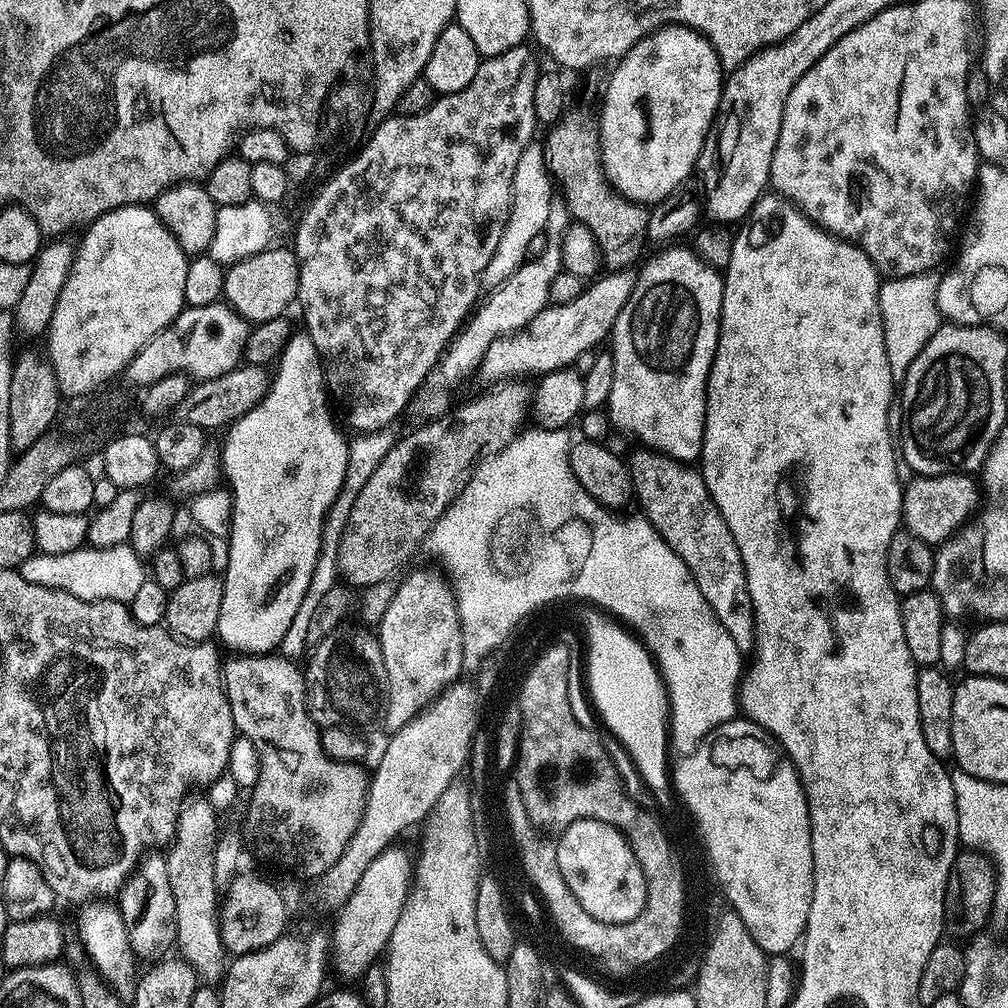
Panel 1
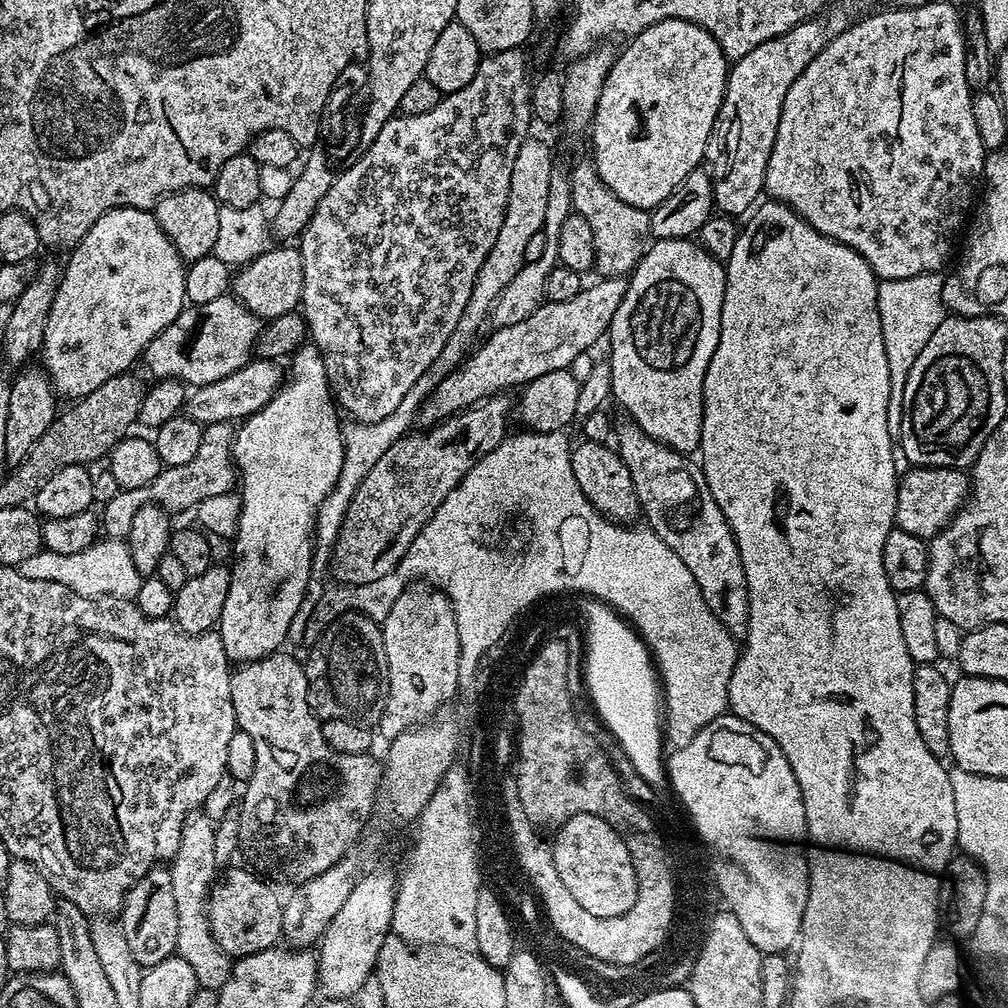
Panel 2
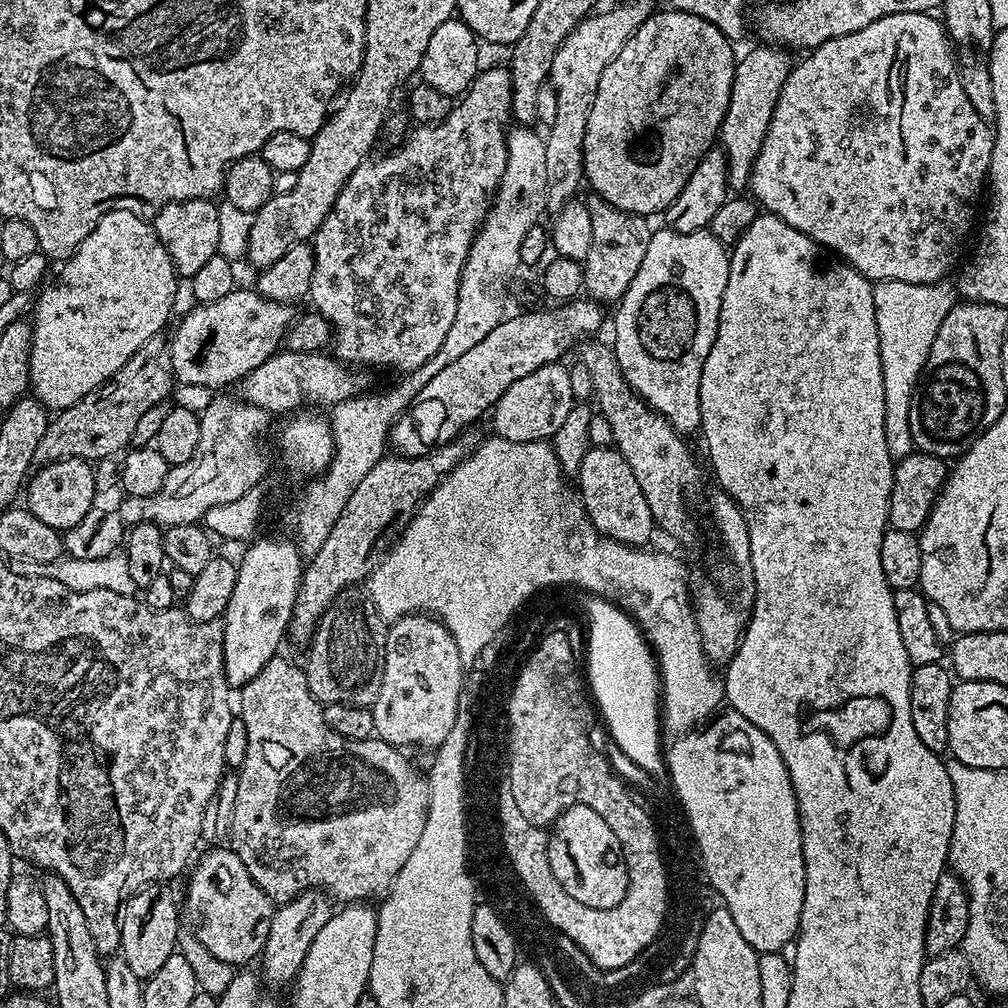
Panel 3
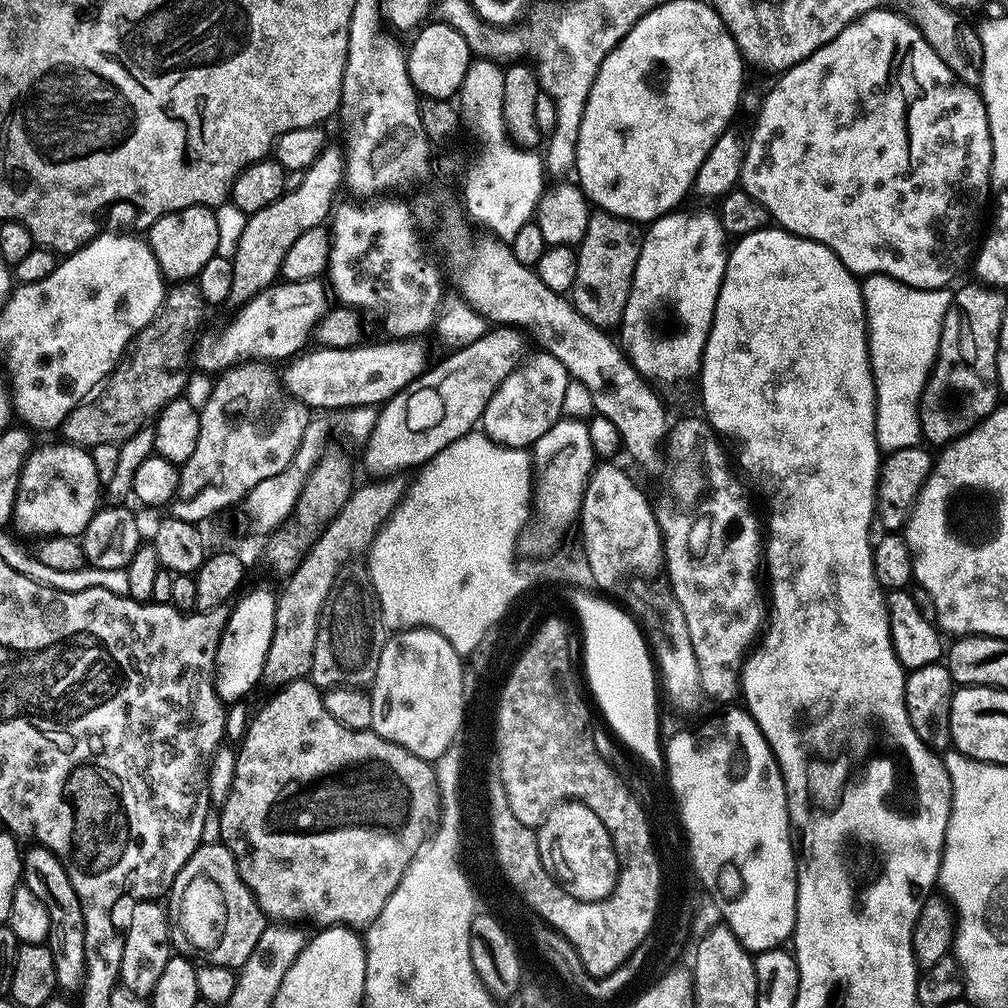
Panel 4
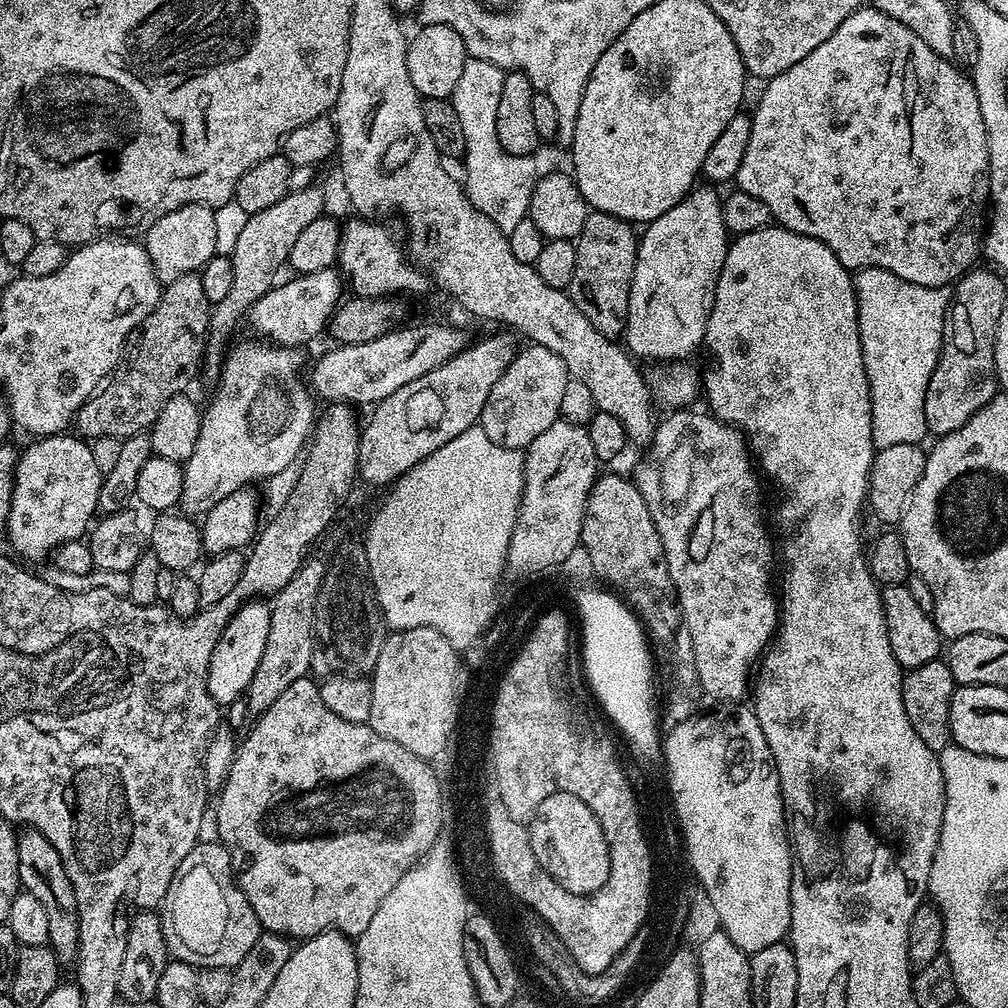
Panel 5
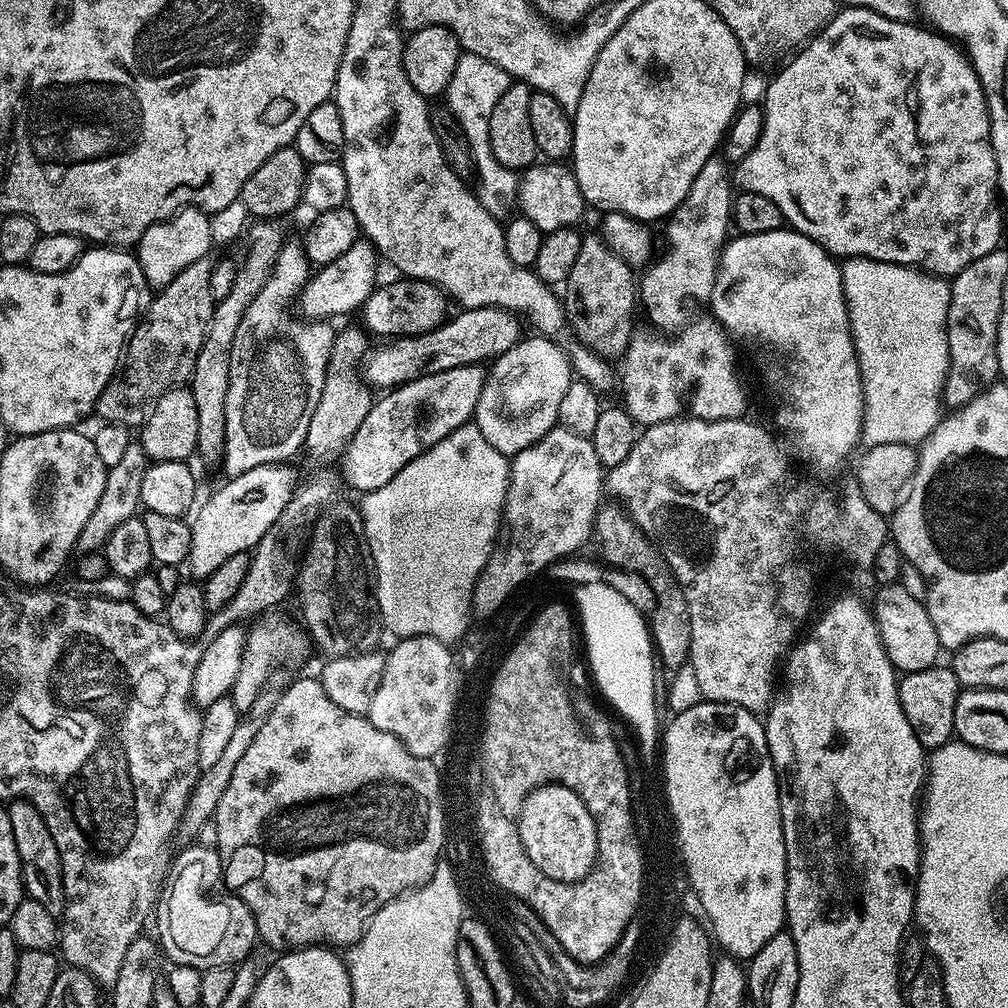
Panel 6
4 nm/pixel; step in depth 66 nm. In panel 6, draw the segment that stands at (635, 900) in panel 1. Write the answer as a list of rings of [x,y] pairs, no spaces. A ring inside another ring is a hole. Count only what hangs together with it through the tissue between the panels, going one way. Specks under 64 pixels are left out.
[[[544,784],[534,789],[522,802],[515,822],[530,862],[534,862],[546,878],[575,884],[577,880],[585,880],[595,868],[598,850],[596,823],[591,810],[578,794],[574,794],[574,790],[561,784]]]

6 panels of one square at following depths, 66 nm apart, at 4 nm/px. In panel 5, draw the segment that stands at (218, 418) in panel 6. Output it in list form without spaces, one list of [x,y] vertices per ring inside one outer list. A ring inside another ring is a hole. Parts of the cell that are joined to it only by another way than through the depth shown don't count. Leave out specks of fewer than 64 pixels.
[[[316,186],[302,189],[298,192],[289,191],[274,206],[266,206],[266,210],[258,210],[258,214],[248,217],[246,226],[232,251],[232,265],[234,266],[234,279],[230,290],[222,302],[211,305],[208,313],[208,335],[206,337],[206,359],[202,364],[202,376],[211,382],[219,381],[222,367],[222,354],[224,347],[229,347],[228,339],[236,332],[240,323],[245,323],[246,317],[251,313],[252,307],[274,287],[280,272],[288,263],[288,255],[294,247],[294,242],[314,218],[318,218],[325,211],[324,196]]]

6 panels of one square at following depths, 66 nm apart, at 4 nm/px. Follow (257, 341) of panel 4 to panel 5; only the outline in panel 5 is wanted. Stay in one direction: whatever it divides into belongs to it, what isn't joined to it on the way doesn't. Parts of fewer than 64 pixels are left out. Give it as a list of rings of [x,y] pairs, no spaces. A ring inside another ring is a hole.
[[[335,267],[318,270],[314,274],[296,274],[291,278],[293,280],[288,280],[285,284],[277,283],[265,296],[258,298],[258,302],[252,307],[250,313],[250,324],[252,320],[253,330],[260,335],[257,337],[282,348],[300,348],[307,340],[314,339],[323,328],[325,331],[329,327],[332,313],[336,311],[342,300],[342,295],[340,296],[342,276]]]

